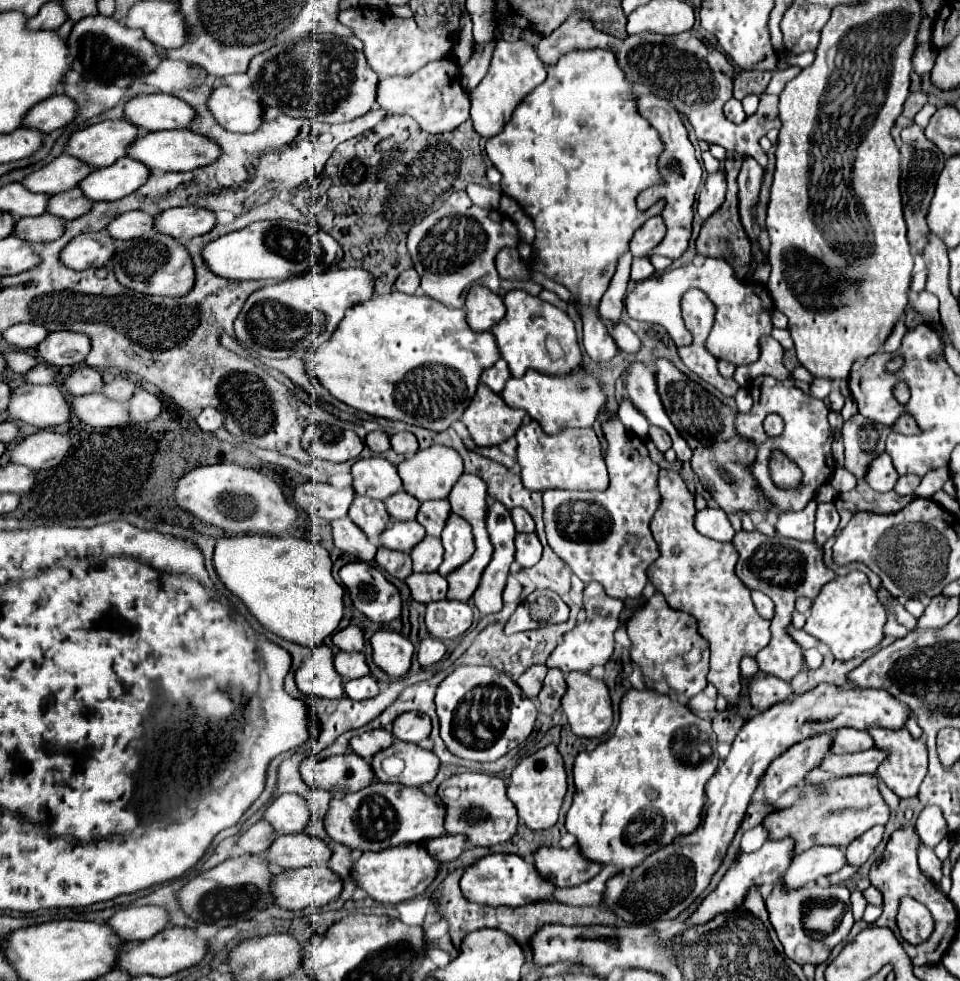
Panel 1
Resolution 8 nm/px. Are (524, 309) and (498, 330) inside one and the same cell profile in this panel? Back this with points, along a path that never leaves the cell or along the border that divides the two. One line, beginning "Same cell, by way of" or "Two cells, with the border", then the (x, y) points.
Same cell, by way of (516, 327)

